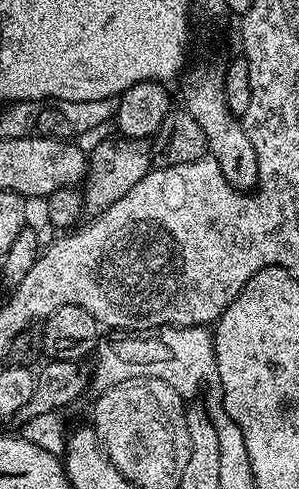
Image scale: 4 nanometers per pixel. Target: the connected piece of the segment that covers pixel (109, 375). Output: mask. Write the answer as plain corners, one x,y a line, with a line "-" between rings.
194,324
188,328
162,327
152,331
150,334
119,334
116,340
104,339
93,353
95,360
95,372
90,373
89,380
92,385
96,384
96,389
112,388
117,386
117,382
125,382
129,378
157,378
184,398
195,396
202,386
203,380
212,379
215,372
215,338
210,327
202,324

